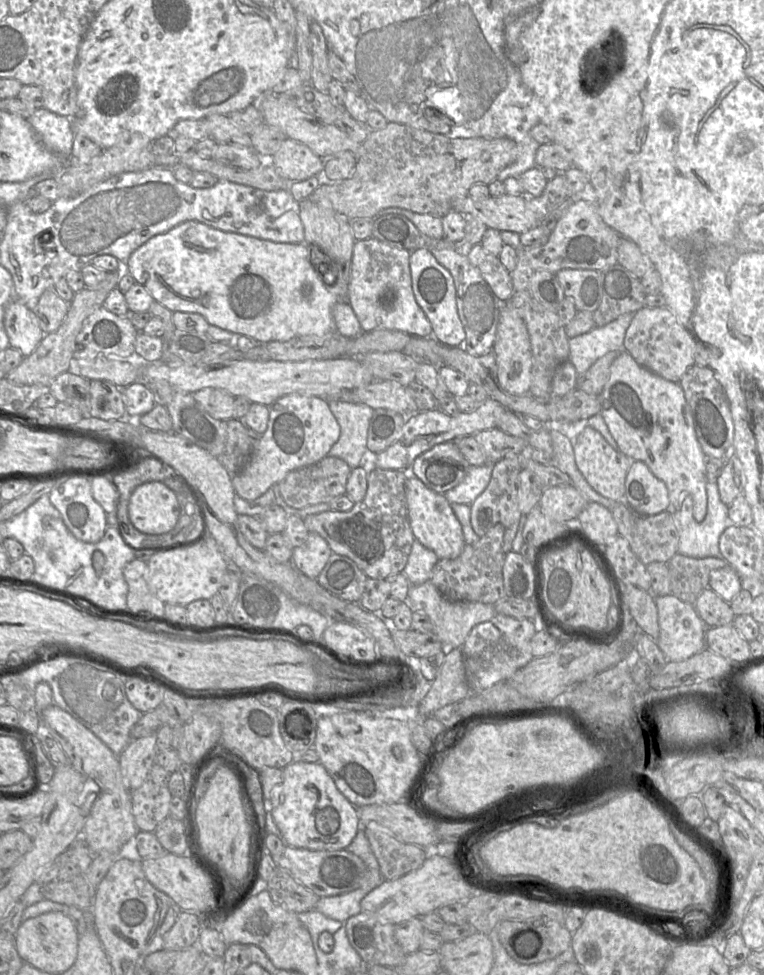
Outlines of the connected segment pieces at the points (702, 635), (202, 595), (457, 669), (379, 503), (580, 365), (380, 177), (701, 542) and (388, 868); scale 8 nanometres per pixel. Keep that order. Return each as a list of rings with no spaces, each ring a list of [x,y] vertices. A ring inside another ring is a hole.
[[[673,594],[655,596],[658,609],[659,635],[656,642],[667,661],[683,661],[706,648],[706,626],[694,605],[685,603]]]
[[[206,530],[199,538],[182,546],[156,551],[147,561],[148,584],[164,603],[187,606],[198,599],[210,600],[218,593],[231,568],[215,539]]]
[[[447,648],[444,663],[428,693],[418,704],[419,714],[432,717],[432,713],[446,705],[458,702],[470,694],[461,648]]]
[[[371,466],[368,468],[367,492],[362,501],[355,503],[353,508],[346,512],[330,510],[306,516],[303,519],[305,526],[309,532],[316,532],[323,537],[334,554],[346,556],[354,561],[368,578],[386,579],[389,576],[402,573],[415,540],[410,527],[406,504],[405,483],[408,472]]]
[[[634,313],[624,314],[614,321],[569,338],[569,358],[578,375],[585,373],[599,358],[611,351],[624,349],[626,331]]]
[[[389,122],[383,129],[369,132],[361,145],[356,167],[350,178],[338,182],[323,180],[307,199],[322,207],[332,208],[350,221],[360,218],[374,219],[382,209],[390,207],[442,218],[451,211],[452,201],[466,197],[471,186],[476,183],[489,185],[518,156],[519,147],[509,138],[448,138],[442,134]]]
[[[717,481],[706,484],[707,513],[702,522],[697,522],[693,516],[693,499],[687,496],[678,509],[672,510],[673,519],[679,533],[678,554],[692,558],[720,557],[719,540],[724,530],[730,524],[728,507],[720,498]]]
[[[376,822],[362,827],[384,880],[394,880],[418,869],[427,858],[421,847],[397,839]]]

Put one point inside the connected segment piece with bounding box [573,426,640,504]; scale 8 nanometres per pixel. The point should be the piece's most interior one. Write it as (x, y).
(605, 469)

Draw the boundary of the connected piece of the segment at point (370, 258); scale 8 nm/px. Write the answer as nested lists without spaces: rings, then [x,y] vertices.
[[[373,237],[355,242],[347,301],[354,310],[363,332],[387,329],[418,337],[432,336],[431,323],[416,302],[412,290],[410,253]]]

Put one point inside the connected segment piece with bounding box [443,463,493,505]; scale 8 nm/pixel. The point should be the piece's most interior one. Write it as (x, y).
(477, 478)

